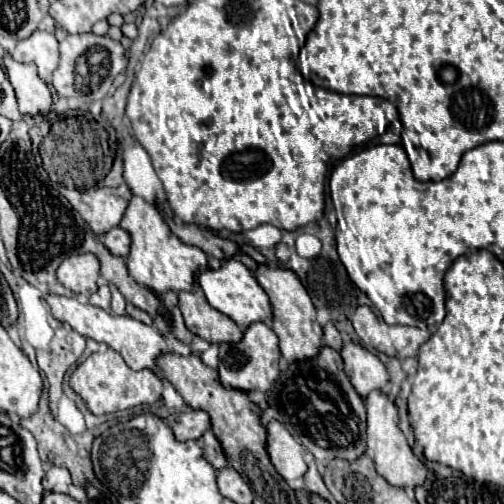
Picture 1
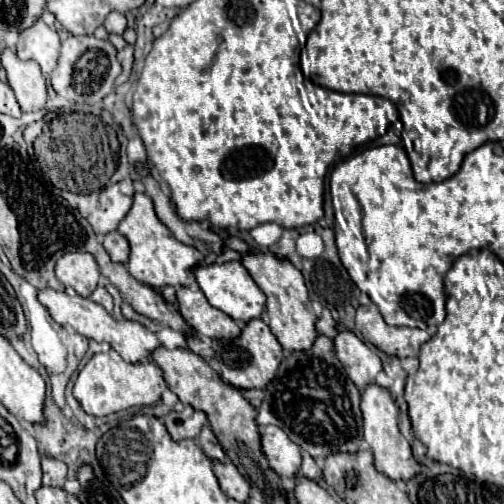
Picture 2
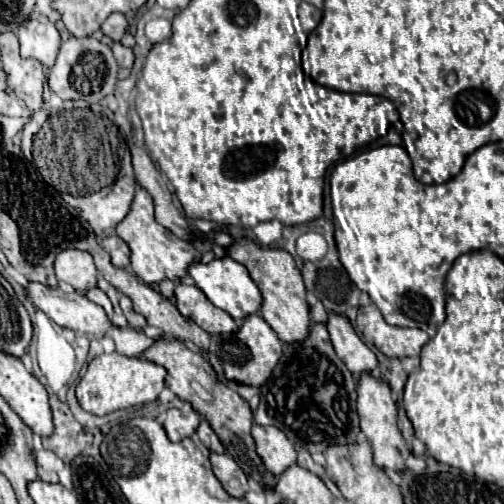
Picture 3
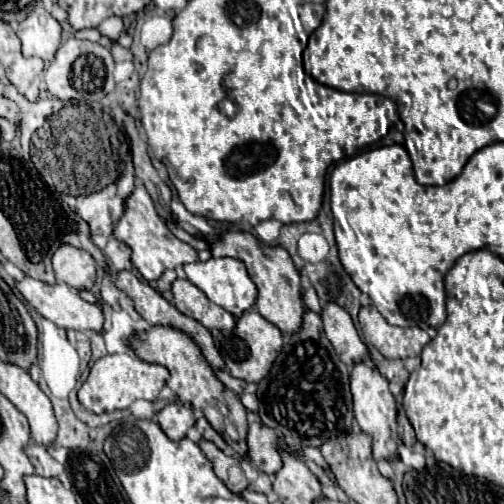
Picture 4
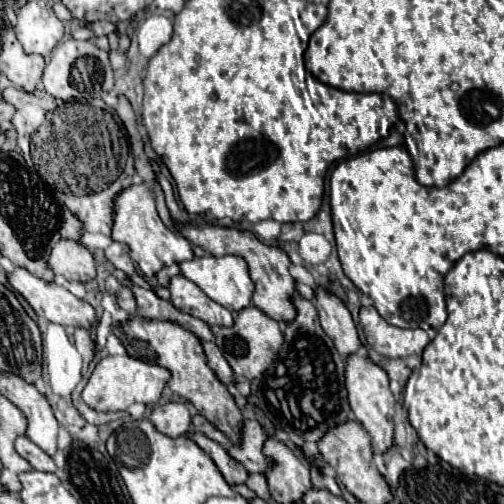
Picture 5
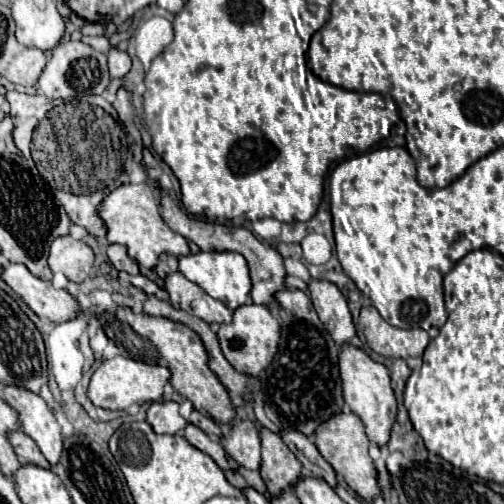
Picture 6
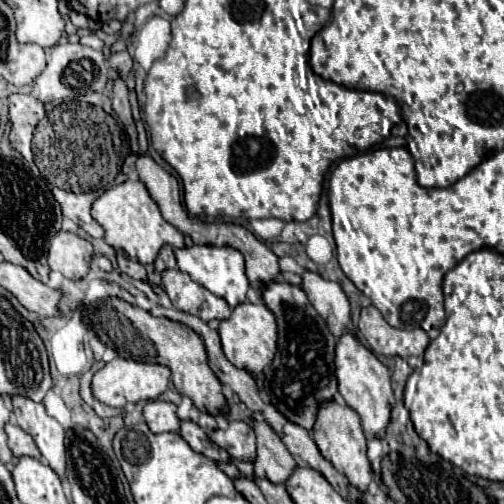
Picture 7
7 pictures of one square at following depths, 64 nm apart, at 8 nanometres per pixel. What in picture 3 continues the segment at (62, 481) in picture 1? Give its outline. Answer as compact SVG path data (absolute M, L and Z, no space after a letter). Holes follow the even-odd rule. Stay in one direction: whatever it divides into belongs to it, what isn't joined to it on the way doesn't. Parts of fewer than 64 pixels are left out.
M36 450L34 452L36 462L38 462L38 474L42 482L58 482L58 472L64 468L64 462L48 450Z

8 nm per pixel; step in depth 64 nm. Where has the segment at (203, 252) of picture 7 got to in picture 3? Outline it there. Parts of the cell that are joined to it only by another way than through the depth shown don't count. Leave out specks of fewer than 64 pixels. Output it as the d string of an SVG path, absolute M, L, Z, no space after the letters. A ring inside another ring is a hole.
M230 256L228 258L222 258L222 260L212 260L208 264L192 264L188 268L188 274L194 278L196 286L206 294L206 298L216 306L216 308L222 308L224 312L228 312L234 320L244 320L246 316L250 314L256 314L262 306L262 294L258 290L258 286L252 282L248 270L232 260Z

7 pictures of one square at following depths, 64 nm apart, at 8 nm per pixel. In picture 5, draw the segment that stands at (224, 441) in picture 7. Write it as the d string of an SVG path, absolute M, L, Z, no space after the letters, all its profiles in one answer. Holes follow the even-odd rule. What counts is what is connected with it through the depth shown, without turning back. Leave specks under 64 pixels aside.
M246 420L242 426L242 444L230 448L230 456L236 458L244 468L252 472L266 472L272 466L272 460L264 456L262 448L268 434L256 420Z

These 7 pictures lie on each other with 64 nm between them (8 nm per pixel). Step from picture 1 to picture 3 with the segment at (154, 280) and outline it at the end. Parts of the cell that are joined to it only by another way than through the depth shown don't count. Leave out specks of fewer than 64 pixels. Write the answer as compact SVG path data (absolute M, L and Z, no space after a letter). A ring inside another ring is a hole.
M144 188L136 190L134 202L132 202L132 210L118 224L116 234L132 250L132 256L130 256L130 268L132 268L132 272L140 280L144 280L146 284L150 284L150 286L160 284L166 278L168 280L182 280L184 276L188 276L188 266L194 264L194 262L198 262L198 258L200 258L200 252L190 242L180 240L172 232L168 232L168 228L164 228L162 224L156 222L156 218L154 218L154 206L152 206L152 196Z

